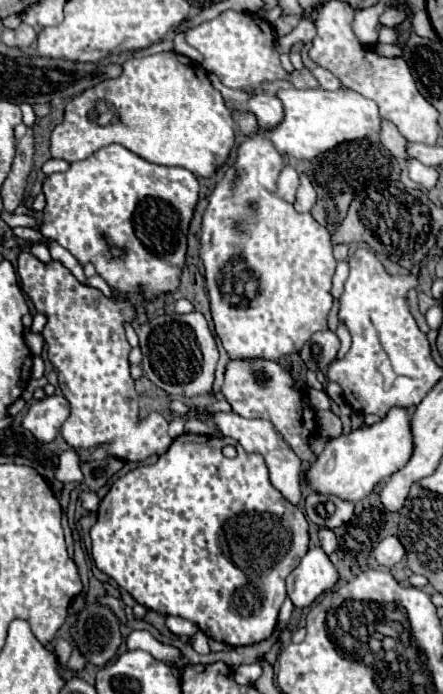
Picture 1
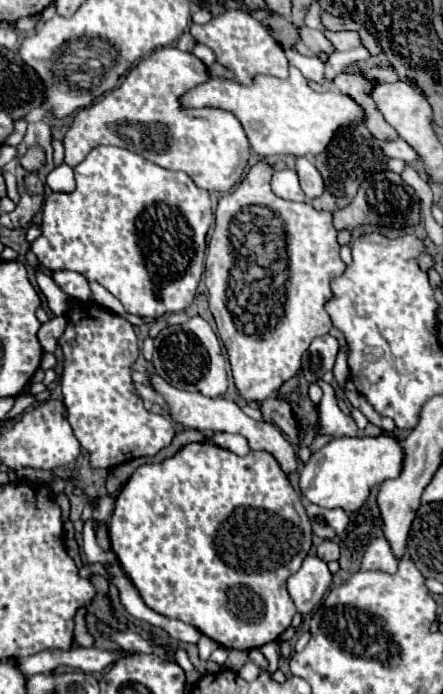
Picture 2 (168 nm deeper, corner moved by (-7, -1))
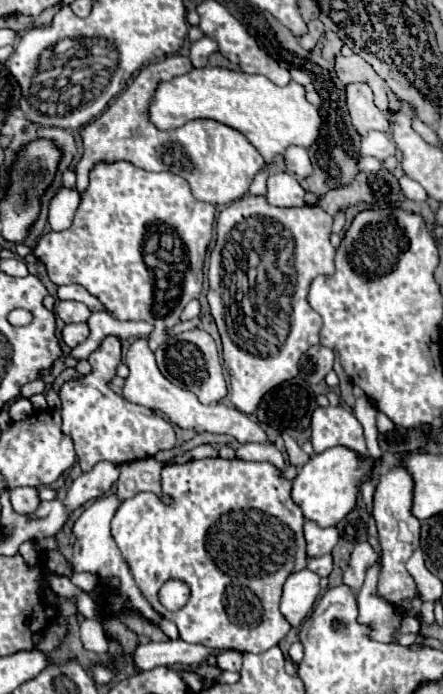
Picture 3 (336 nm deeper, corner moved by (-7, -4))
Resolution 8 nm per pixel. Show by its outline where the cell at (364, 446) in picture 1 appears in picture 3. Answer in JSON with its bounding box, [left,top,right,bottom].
[292,446,374,528]

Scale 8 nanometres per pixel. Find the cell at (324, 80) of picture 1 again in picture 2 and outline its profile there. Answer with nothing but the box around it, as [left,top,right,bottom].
[286,49,332,87]

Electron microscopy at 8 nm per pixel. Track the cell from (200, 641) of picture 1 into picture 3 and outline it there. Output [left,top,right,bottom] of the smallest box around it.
[216,650,242,672]

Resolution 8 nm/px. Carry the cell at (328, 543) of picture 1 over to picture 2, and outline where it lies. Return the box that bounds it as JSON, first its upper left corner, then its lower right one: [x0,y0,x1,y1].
[316,541,340,563]

